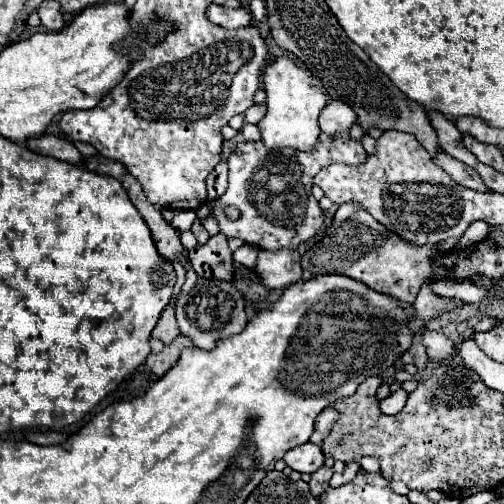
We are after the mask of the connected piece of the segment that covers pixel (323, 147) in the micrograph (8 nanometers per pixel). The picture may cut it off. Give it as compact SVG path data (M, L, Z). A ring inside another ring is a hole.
M333 137L333 139L325 139L319 141L315 145L315 151L303 153L303 151L291 151L291 149L279 149L279 155L271 155L271 151L267 151L267 147L263 147L261 141L245 141L239 143L237 149L229 155L227 165L229 165L229 187L227 191L217 199L215 207L211 209L211 215L215 215L215 219L219 221L219 229L227 239L239 237L241 241L255 245L259 249L297 249L299 243L311 239L321 227L323 227L323 209L319 207L319 203L313 199L311 195L311 187L313 187L313 177L315 173L331 163L351 163L351 165L359 165L363 163L367 157L363 145L359 141L347 139L343 141L341 137ZM225 205L235 205L237 209L241 209L241 219L231 221L225 217L223 207Z

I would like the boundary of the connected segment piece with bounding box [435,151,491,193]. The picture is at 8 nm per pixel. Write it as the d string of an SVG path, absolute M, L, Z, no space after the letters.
M439 151L439 155L435 157L435 163L437 163L443 171L447 171L447 173L449 173L449 175L459 183L459 185L469 187L469 189L475 189L475 191L481 191L481 193L491 191L491 189L481 181L481 177L479 177L471 167L463 165L461 161L453 159L451 155Z

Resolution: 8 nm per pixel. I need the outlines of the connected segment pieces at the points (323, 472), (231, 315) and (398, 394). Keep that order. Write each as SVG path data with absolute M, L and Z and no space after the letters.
M321 467L321 469L317 469L315 473L311 473L309 487L311 487L311 493L313 493L315 497L319 497L319 495L329 487L331 475L333 475L333 469L329 469L329 467Z
M197 279L195 287L189 293L179 293L175 299L175 317L181 329L181 335L189 337L199 349L213 349L219 339L237 335L247 325L245 301L239 291L225 281L217 279Z
M398 389L395 393L380 401L380 409L386 415L396 415L405 406L408 393Z

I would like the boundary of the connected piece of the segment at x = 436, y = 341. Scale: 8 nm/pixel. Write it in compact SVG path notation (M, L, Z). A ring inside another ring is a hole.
M425 331L423 341L425 341L425 347L427 347L429 359L437 359L437 361L451 359L451 345L453 345L453 341L447 339L443 333L439 333L439 331Z

